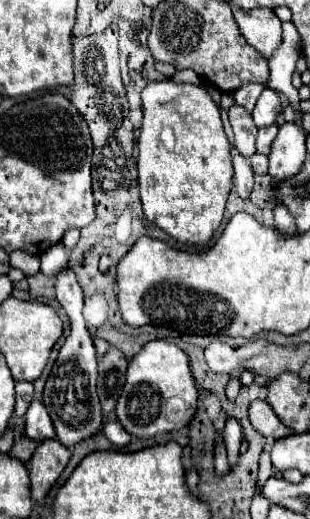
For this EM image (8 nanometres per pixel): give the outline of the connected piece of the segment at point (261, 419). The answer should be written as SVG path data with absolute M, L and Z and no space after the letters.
M263 399L251 401L251 405L249 405L249 421L259 433L265 435L267 441L277 441L277 439L287 437L287 435L293 433L289 427L285 427L279 421L279 417L273 413L271 405L267 401L263 401Z

